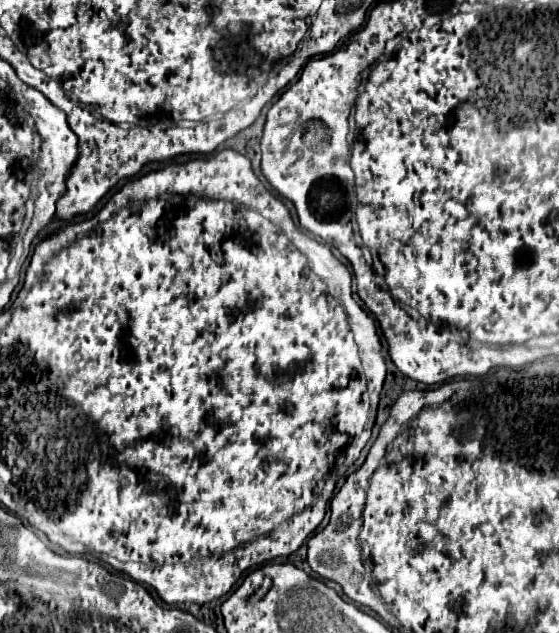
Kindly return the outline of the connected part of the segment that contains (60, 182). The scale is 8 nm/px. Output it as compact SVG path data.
M26 86L22 88L22 100L24 100L24 108L26 112L34 118L34 124L36 124L36 132L40 134L42 138L42 150L40 150L40 156L38 156L38 162L36 166L42 170L42 178L36 186L36 204L34 204L34 216L32 216L32 222L23 234L24 245L24 257L30 254L30 247L32 240L36 238L36 234L40 232L40 228L44 228L50 218L54 216L54 210L56 210L56 200L60 198L60 194L64 192L64 178L68 174L68 170L72 168L76 156L78 156L78 138L76 134L70 130L70 126L66 124L66 114L62 110L58 110L54 104L50 104L44 94L40 94L36 88L32 86Z

